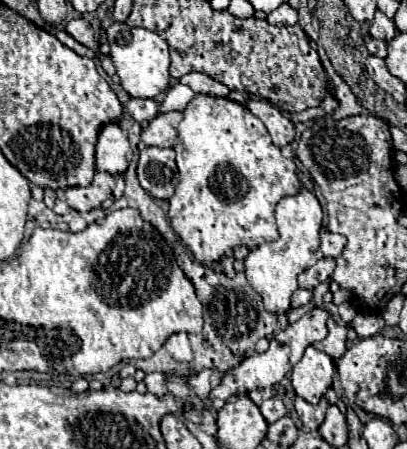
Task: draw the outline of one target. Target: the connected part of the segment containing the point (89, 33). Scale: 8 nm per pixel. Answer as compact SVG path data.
M73 19L73 21L69 21L65 31L71 33L75 37L75 41L79 41L81 45L85 45L85 47L89 47L93 51L99 51L99 43L95 39L95 33L93 33L91 25L85 19Z

